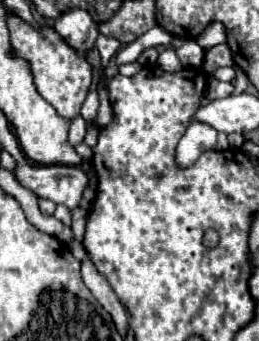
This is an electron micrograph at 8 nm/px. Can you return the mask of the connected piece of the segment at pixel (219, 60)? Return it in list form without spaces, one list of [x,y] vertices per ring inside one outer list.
[[[219,44],[219,46],[215,46],[215,48],[211,48],[211,50],[207,50],[207,54],[205,54],[205,72],[207,74],[211,74],[215,68],[219,68],[219,66],[231,66],[233,62],[231,62],[231,52],[229,52],[229,46],[227,44]]]

